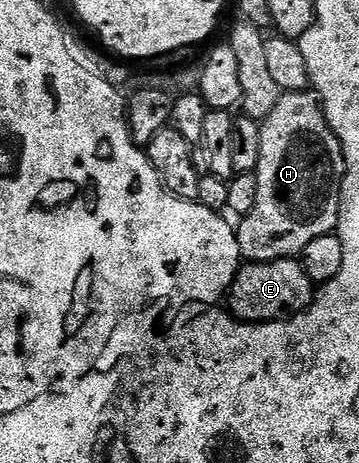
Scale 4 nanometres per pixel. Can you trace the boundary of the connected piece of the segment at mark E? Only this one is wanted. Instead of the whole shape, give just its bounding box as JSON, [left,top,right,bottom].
[226,258,314,323]

